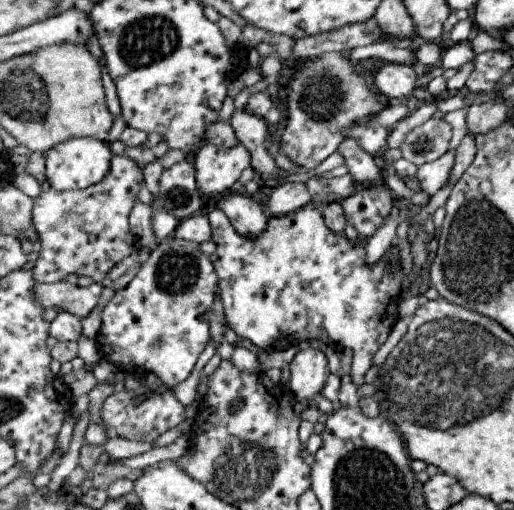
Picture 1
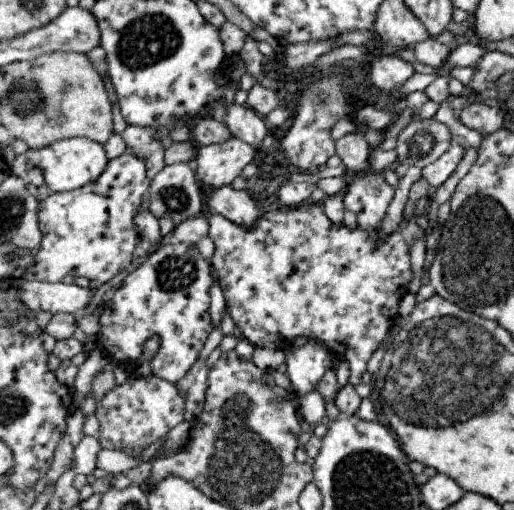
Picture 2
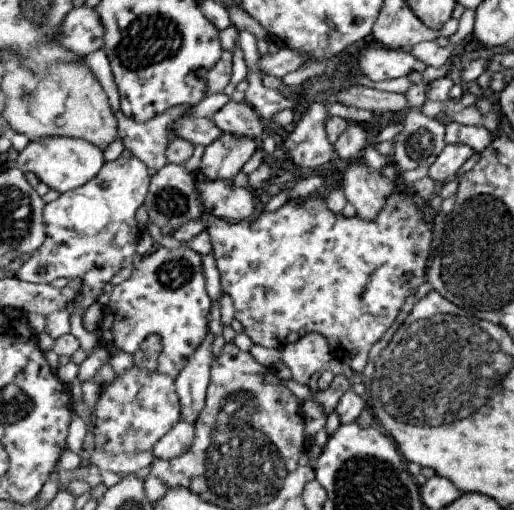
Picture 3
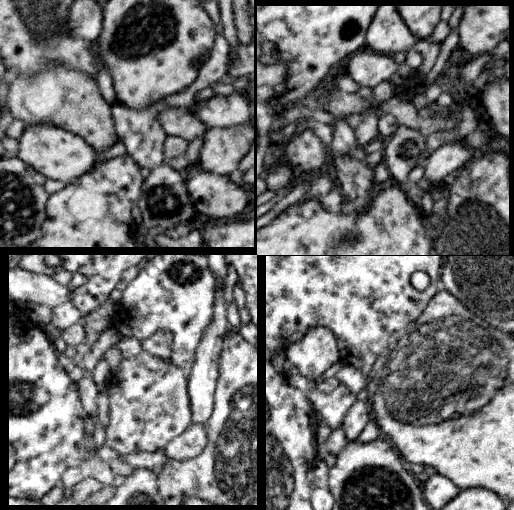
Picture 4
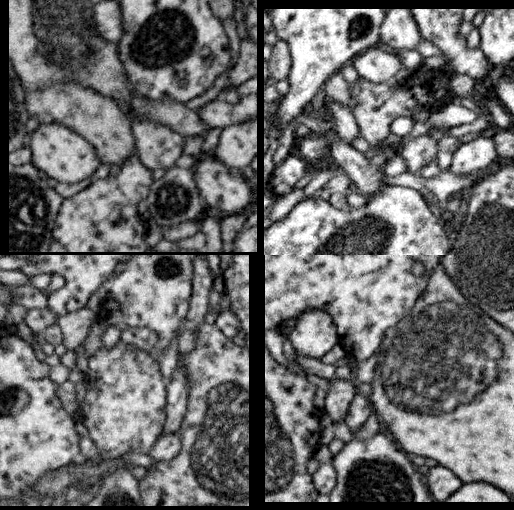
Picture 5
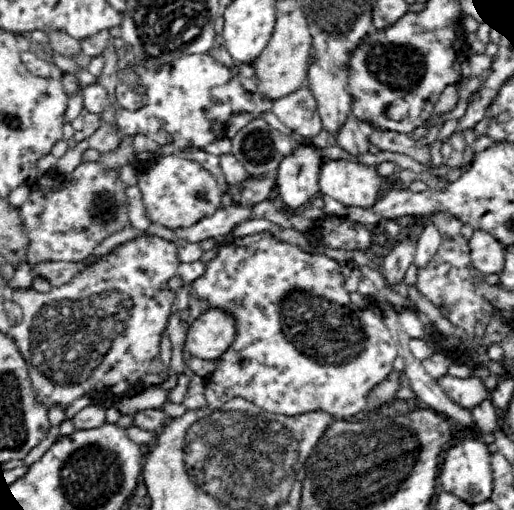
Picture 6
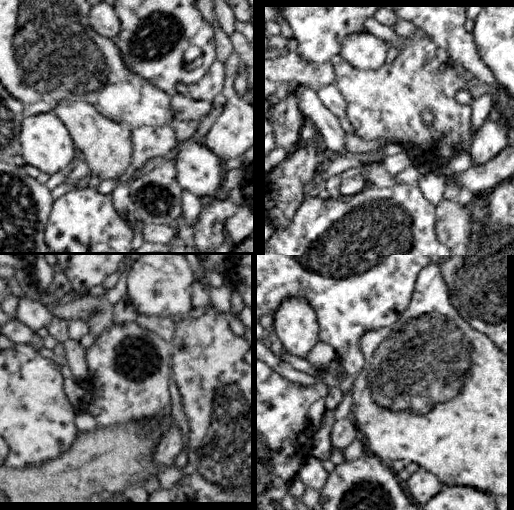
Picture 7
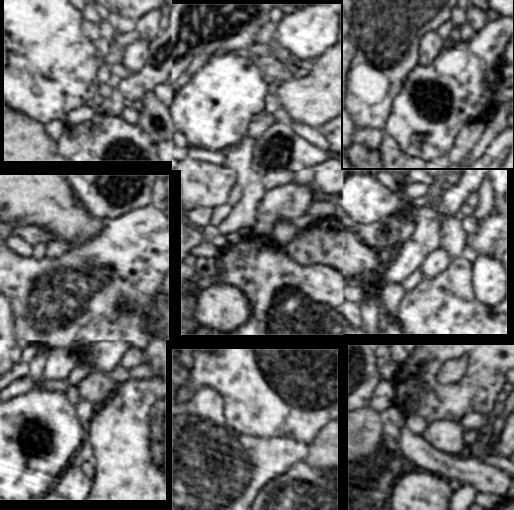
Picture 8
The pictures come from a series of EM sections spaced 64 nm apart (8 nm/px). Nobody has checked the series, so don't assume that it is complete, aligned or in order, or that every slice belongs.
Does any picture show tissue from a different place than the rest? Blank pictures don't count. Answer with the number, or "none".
none

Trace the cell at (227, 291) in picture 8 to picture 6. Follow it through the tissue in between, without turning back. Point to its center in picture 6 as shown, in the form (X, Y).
(208, 338)

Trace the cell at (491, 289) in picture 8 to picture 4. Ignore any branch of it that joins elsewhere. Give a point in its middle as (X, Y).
(368, 69)

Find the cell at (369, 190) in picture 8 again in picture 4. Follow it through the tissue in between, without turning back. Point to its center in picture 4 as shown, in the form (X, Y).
(223, 150)

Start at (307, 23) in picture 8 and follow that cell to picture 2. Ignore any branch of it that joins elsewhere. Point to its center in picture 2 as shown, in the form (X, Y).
(72, 164)

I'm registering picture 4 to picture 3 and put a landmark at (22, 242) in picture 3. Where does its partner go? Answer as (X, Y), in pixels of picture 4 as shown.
(21, 232)

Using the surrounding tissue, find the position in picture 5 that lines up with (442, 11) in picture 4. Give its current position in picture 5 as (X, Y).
(461, 16)

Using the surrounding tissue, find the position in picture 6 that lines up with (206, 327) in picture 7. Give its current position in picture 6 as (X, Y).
(164, 254)

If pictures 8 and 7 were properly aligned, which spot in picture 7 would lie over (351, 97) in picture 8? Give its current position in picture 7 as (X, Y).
(128, 119)

